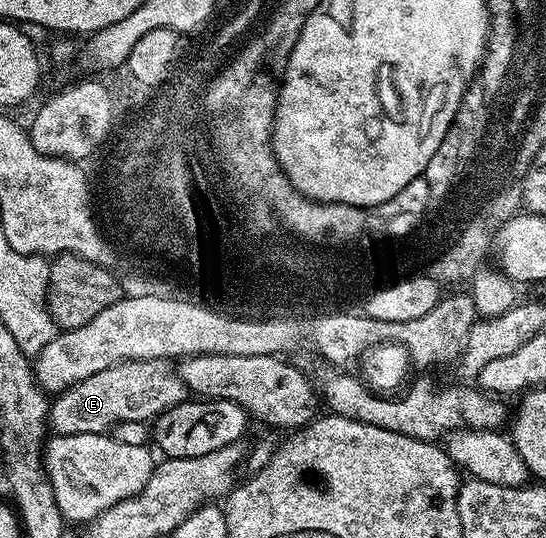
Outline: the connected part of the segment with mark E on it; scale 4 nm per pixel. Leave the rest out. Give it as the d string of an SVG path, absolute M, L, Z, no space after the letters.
M148 359L148 360L126 360L124 362L118 362L114 364L112 367L108 367L104 370L100 370L100 372L96 372L96 374L92 374L92 376L80 381L79 383L69 387L62 393L59 393L52 401L50 406L50 418L48 421L49 427L57 434L61 436L66 435L76 435L76 434L84 434L84 433L98 433L103 434L111 431L116 424L120 422L134 422L134 421L142 421L142 422L150 422L154 419L157 419L162 415L163 412L166 412L174 405L178 405L185 401L190 394L188 387L183 384L179 373L174 369L172 370L171 366L173 366L167 359Z

